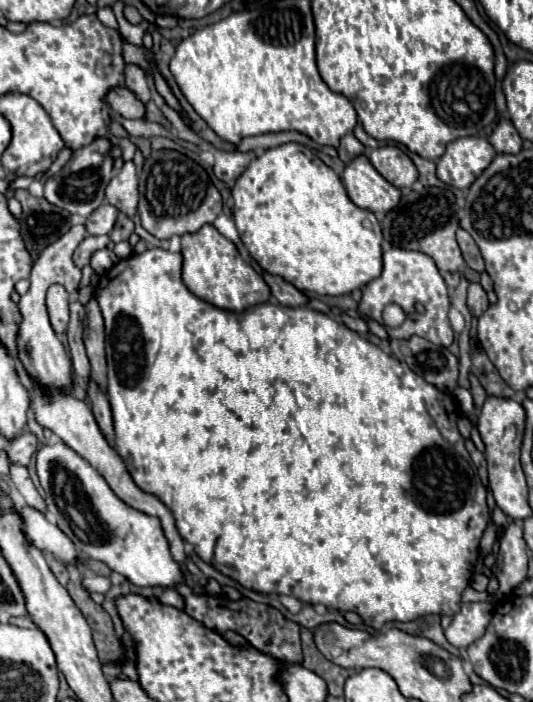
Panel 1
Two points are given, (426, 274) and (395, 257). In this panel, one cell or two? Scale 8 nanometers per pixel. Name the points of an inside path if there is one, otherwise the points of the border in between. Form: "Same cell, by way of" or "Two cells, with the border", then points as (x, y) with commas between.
Same cell, by way of (426, 272), (420, 265)

